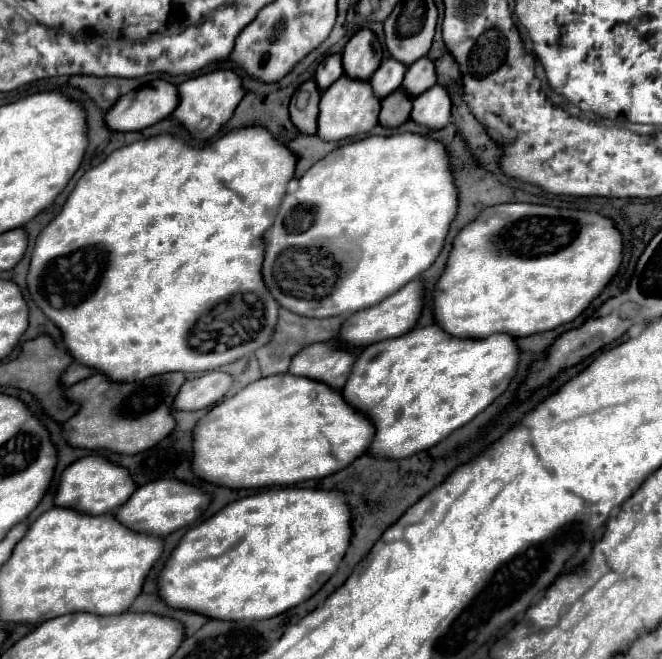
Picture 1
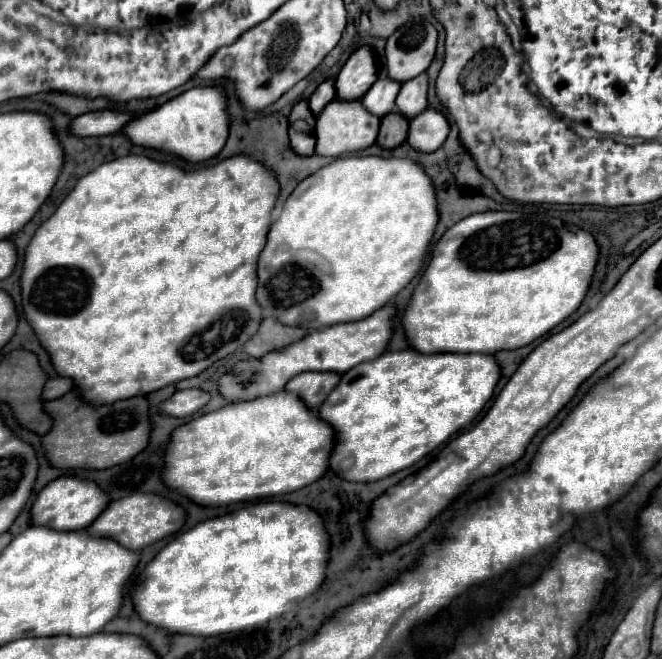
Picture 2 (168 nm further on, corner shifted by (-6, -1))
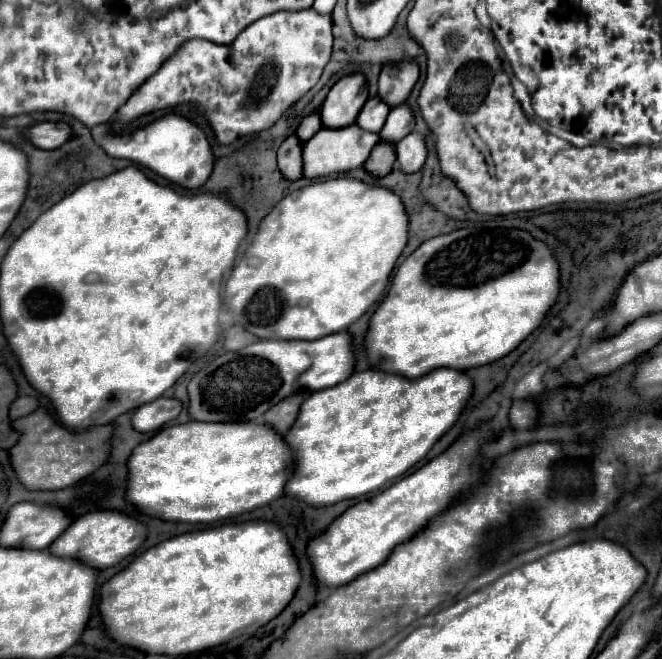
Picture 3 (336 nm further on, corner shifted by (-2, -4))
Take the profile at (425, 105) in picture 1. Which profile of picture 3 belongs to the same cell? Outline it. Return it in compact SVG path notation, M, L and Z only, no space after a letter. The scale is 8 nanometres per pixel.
M411 132L401 142L395 144L395 154L397 154L397 168L401 172L405 174L419 172L427 158L427 146L423 136L417 132Z

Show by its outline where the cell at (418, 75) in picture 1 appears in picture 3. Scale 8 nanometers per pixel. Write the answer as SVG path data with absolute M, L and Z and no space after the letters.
M401 104L397 108L393 108L387 116L385 126L379 132L379 142L391 142L397 144L399 140L403 140L407 134L411 134L415 128L415 120L413 120L413 112L407 104Z

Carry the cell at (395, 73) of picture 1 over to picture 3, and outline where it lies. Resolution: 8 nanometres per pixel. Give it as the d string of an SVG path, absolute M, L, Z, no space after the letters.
M371 98L361 108L357 116L357 126L365 128L367 132L379 132L387 120L387 114L389 114L389 106L379 98Z

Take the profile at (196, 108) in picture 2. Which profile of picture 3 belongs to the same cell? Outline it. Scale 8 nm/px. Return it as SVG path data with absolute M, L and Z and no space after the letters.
M177 114L163 116L163 118L147 124L145 128L135 130L131 136L111 134L105 124L93 128L91 134L93 134L93 140L109 156L125 158L125 160L131 160L145 168L151 168L161 178L165 178L181 188L187 188L187 190L201 188L213 170L213 154L211 154L211 146L207 142L207 138L205 138L205 132L197 126L191 126L191 122L187 118L177 116Z

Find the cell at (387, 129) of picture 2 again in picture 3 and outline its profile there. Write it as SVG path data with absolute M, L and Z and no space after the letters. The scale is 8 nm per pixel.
M379 142L377 148L373 148L369 160L365 162L365 170L377 178L387 176L395 166L395 148L387 142Z

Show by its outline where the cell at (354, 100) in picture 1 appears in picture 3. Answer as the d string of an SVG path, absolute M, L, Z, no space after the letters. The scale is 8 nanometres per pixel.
M351 124L341 130L329 130L321 128L305 146L303 146L303 176L305 178L325 178L329 174L337 172L349 172L365 164L369 158L373 146L379 142L377 134L365 132L357 128L357 124Z

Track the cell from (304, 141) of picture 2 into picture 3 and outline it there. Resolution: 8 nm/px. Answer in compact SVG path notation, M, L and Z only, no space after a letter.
M289 136L287 140L283 140L279 152L277 152L277 160L279 160L279 172L283 174L285 180L299 180L303 176L303 158L301 158L301 142L297 140L297 136Z

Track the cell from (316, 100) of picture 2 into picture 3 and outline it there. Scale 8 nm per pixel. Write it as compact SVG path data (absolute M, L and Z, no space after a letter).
M313 112L311 116L303 118L301 126L297 128L297 138L299 138L301 142L307 142L309 136L313 136L313 132L317 132L317 128L321 128L321 120L319 120L319 114Z

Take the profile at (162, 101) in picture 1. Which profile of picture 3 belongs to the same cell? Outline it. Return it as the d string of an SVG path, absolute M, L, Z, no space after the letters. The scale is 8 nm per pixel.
M41 122L25 130L25 138L41 150L55 150L63 146L69 140L69 136L71 130L65 122Z

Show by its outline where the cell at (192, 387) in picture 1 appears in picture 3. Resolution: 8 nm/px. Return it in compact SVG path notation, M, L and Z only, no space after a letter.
M157 398L135 410L135 414L131 416L131 426L137 432L153 432L165 426L165 422L177 418L179 412L181 402L177 402L175 398Z

